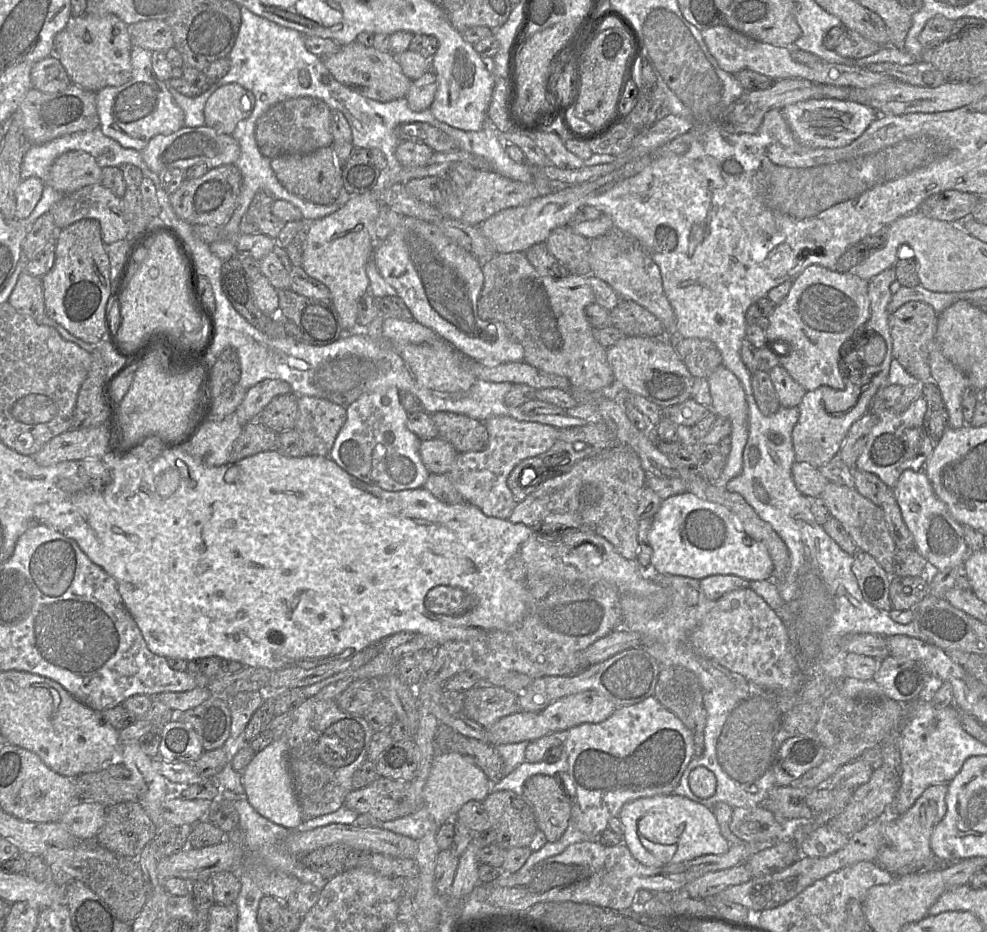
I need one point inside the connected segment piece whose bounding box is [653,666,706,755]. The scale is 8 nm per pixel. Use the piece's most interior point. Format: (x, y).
(678, 689)

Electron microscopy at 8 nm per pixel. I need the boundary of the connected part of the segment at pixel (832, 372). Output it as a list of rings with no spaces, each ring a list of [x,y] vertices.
[[[810,265],[803,270],[792,282],[791,289],[786,298],[776,305],[772,314],[768,317],[769,325],[764,330],[765,337],[767,339],[767,345],[769,350],[775,355],[778,354],[779,365],[782,366],[795,380],[799,383],[805,391],[812,391],[821,386],[829,386],[833,389],[842,390],[845,388],[845,376],[843,377],[840,371],[840,360],[842,362],[845,374],[845,359],[849,357],[849,346],[847,347],[847,341],[850,340],[854,331],[863,326],[870,318],[870,301],[868,298],[868,282],[862,280],[858,276],[851,272],[839,273],[837,271],[829,270],[819,265]]]

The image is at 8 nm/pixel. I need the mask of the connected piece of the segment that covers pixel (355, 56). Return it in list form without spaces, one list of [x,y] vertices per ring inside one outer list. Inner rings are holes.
[[[356,40],[347,45],[341,45],[340,50],[330,56],[319,57],[338,82],[378,102],[404,98],[412,82],[403,73],[392,52],[381,52],[373,46],[366,47]]]

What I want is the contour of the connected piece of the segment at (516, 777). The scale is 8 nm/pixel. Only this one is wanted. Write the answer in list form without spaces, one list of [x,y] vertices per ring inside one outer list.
[[[564,749],[559,760],[554,763],[548,763],[544,760],[536,763],[524,761],[510,774],[504,775],[492,783],[492,791],[510,790],[522,795],[524,783],[533,775],[544,774],[555,777],[558,773],[568,772],[568,769],[568,755]]]

